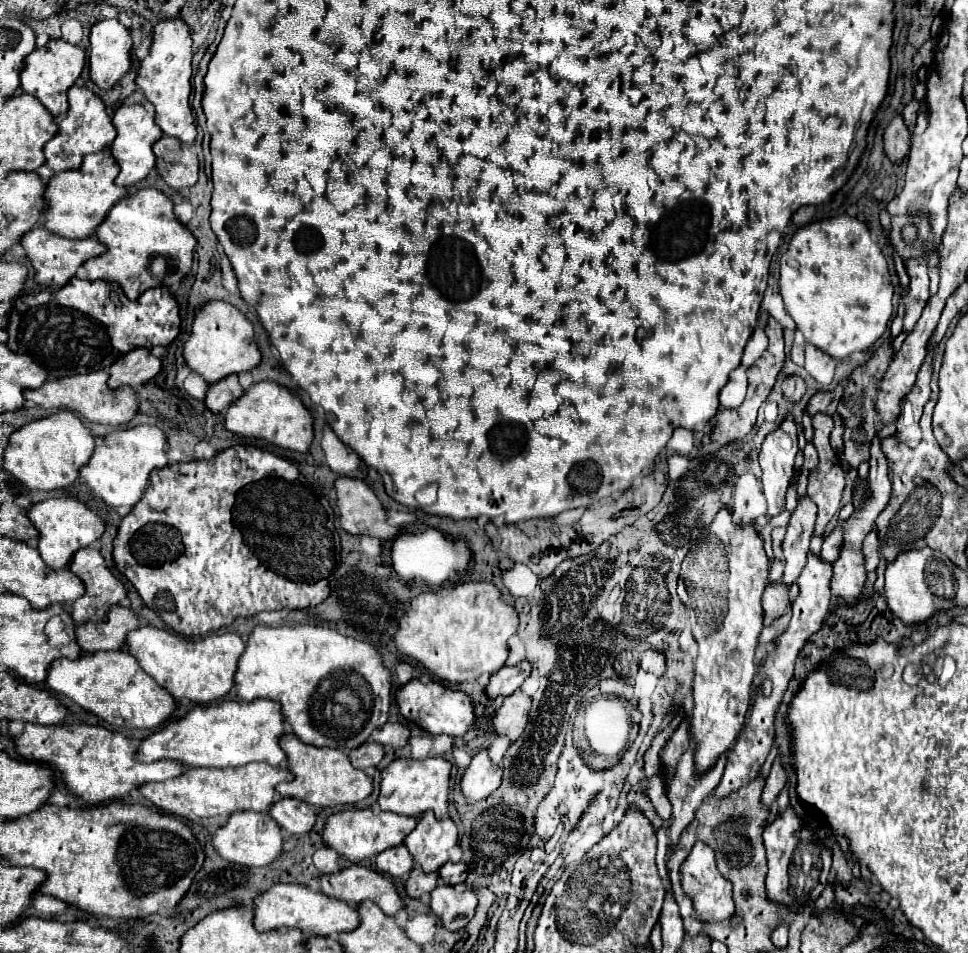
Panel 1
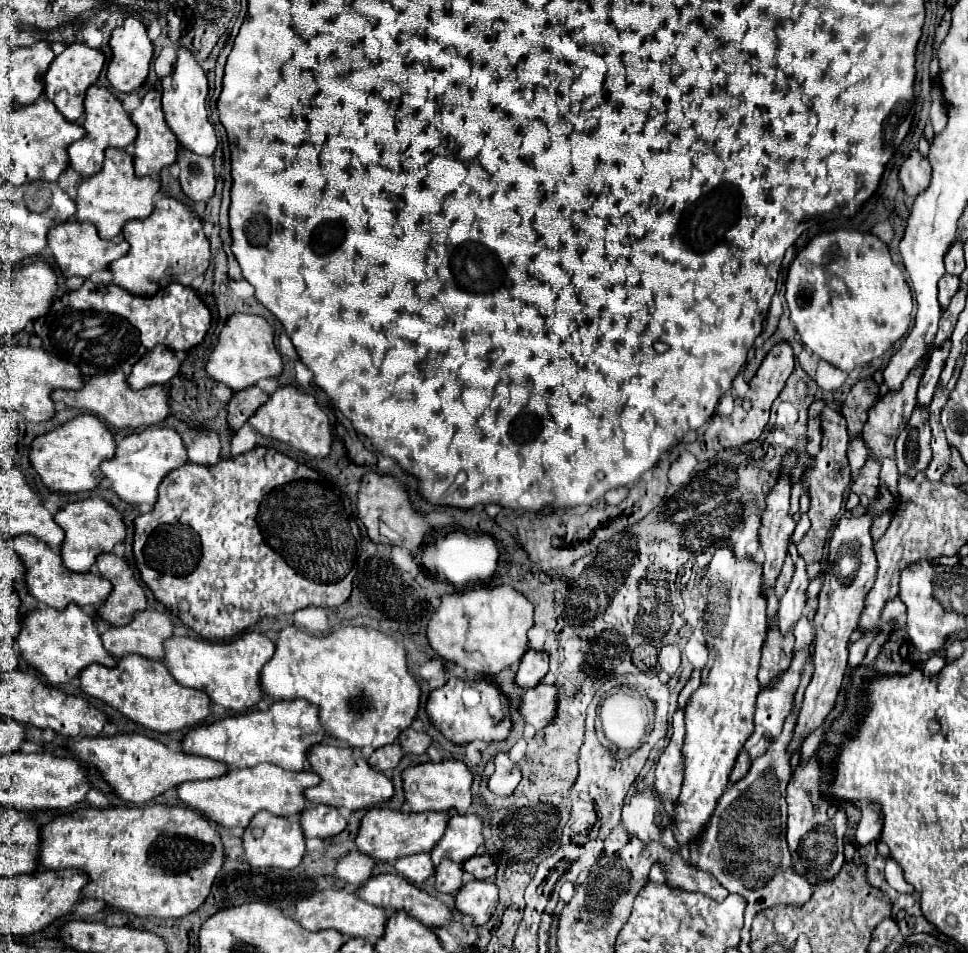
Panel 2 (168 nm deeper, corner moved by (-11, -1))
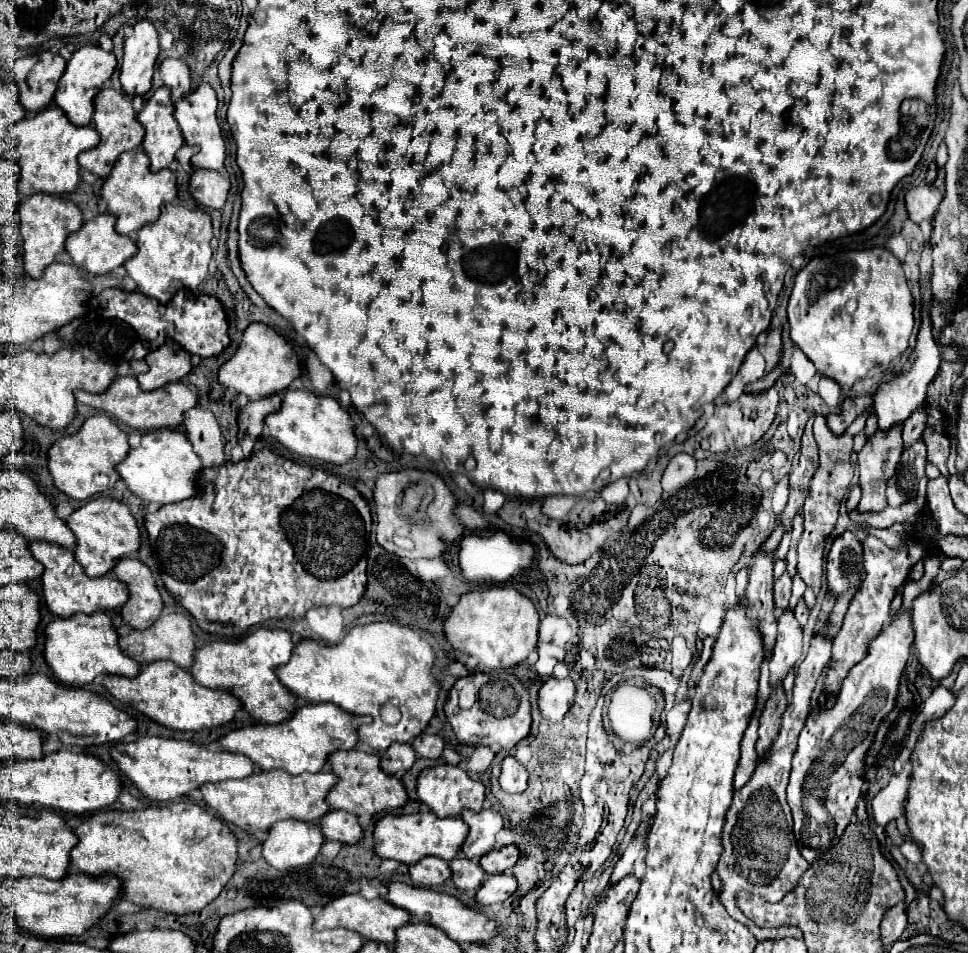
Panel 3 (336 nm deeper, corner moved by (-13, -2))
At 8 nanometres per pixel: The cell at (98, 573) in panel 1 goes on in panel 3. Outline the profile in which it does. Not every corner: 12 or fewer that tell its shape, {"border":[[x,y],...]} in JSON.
{"border":[[125,557],[113,575],[129,589],[123,623],[151,627],[163,601],[149,567]]}

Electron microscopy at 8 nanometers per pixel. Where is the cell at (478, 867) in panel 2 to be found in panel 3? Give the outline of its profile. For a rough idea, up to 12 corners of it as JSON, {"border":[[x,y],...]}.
{"border":[[505,845],[481,857],[487,875],[509,871],[519,859],[515,845]]}

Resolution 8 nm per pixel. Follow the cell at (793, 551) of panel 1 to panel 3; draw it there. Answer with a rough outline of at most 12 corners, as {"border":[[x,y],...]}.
{"border":[[791,607],[779,617],[769,665],[771,685],[801,657],[801,629]]}

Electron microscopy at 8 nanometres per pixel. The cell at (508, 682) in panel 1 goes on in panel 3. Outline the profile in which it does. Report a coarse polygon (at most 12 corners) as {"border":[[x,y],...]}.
{"border":[[539,643],[535,671],[551,675],[553,667],[565,659],[565,651],[551,643]]}

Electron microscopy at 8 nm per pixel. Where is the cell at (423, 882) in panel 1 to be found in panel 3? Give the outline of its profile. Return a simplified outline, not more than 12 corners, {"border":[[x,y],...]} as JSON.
{"border":[[465,857],[449,861],[457,889],[477,889],[483,869]]}

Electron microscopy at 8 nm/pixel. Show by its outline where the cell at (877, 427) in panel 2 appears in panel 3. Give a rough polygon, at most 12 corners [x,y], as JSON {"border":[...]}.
{"border":[[901,427],[859,451],[859,511],[883,511],[901,453]]}

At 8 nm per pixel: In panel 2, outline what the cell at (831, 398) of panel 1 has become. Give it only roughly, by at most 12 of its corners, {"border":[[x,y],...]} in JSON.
{"border":[[815,400],[809,406],[807,456],[815,456],[821,444],[819,410],[825,402]]}

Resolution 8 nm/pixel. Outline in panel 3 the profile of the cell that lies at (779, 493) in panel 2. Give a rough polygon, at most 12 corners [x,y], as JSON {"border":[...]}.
{"border":[[759,549],[749,569],[747,615],[761,619],[765,655],[777,637],[775,551]]}

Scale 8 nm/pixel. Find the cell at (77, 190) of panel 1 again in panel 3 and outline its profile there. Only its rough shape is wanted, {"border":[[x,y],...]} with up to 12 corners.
{"border":[[141,147],[119,155],[101,187],[117,231],[131,235],[177,197],[169,169]]}

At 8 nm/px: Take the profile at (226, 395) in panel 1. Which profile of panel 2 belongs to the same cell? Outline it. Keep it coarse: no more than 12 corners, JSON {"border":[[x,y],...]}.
{"border":[[261,388],[235,392],[229,426],[237,432],[269,400]]}

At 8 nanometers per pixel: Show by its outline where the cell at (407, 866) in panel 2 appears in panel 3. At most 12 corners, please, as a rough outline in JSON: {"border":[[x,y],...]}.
{"border":[[423,857],[409,865],[415,885],[437,887],[451,877],[445,859]]}

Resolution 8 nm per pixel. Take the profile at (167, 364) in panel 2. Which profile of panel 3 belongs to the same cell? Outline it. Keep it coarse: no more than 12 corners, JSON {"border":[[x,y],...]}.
{"border":[[167,341],[145,357],[149,371],[137,375],[143,391],[179,381],[191,357]]}

